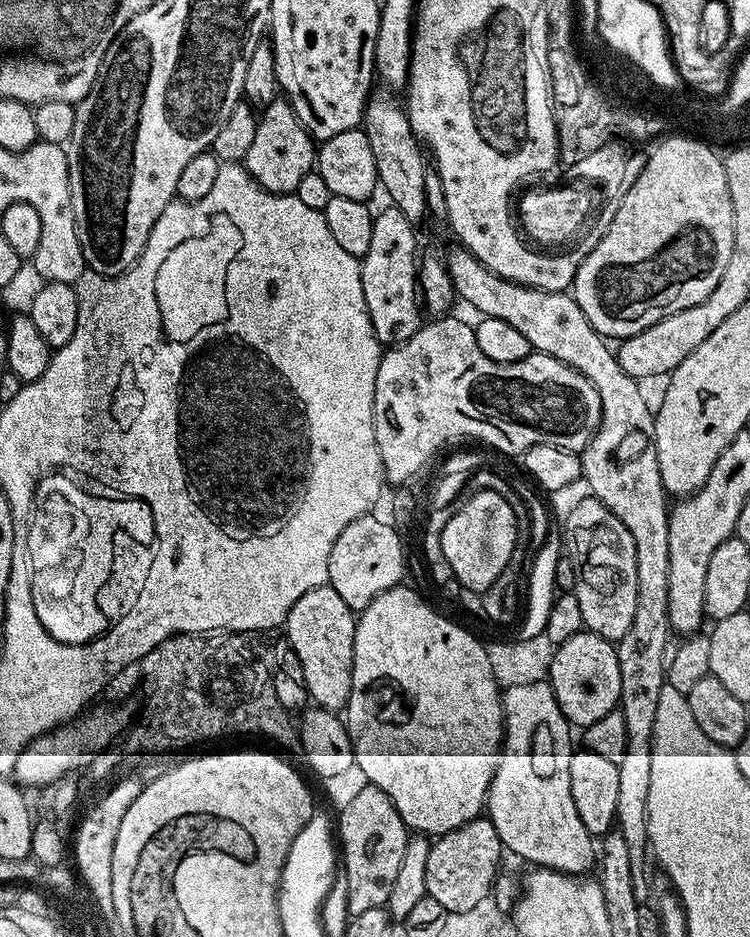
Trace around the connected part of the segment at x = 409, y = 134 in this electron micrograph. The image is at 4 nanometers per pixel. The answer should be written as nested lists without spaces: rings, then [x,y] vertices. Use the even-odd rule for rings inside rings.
[[[387,86],[377,87],[368,97],[362,127],[366,138],[370,138],[370,150],[374,150],[374,166],[378,170],[379,187],[392,199],[389,201],[394,207],[402,210],[406,219],[419,222],[424,212],[426,214],[429,211],[424,183],[430,173],[430,164],[426,159],[422,141],[414,134],[408,113],[401,101],[399,104],[396,100],[396,96],[397,93]]]

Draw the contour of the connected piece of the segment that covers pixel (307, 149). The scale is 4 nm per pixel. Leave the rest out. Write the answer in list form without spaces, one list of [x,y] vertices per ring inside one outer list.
[[[278,96],[270,106],[261,111],[257,119],[254,143],[242,163],[267,192],[292,194],[295,193],[298,182],[302,182],[302,178],[306,178],[306,174],[313,171],[317,151],[312,137],[297,122],[291,104],[287,99]]]

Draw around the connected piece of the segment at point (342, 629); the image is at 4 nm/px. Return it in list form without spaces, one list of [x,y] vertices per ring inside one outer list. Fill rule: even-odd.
[[[330,587],[315,588],[290,610],[286,621],[286,644],[302,662],[308,695],[313,705],[329,710],[340,710],[347,705],[352,689],[352,659],[354,658],[354,634],[357,617],[342,602],[338,590]]]

